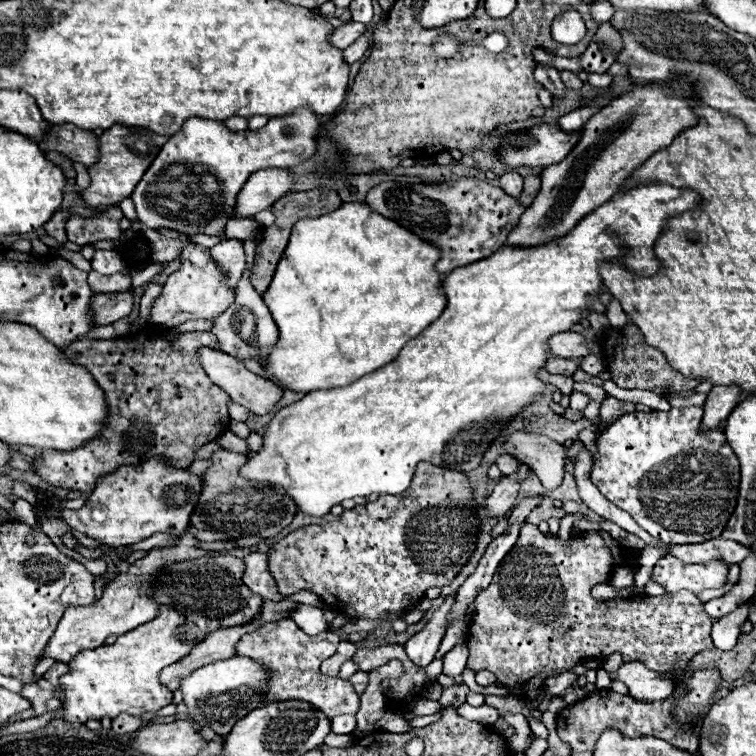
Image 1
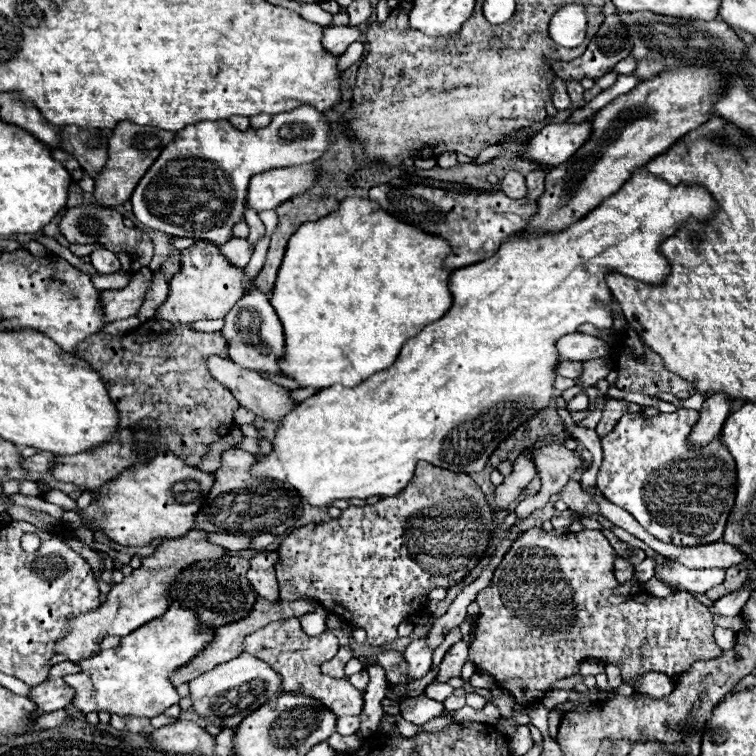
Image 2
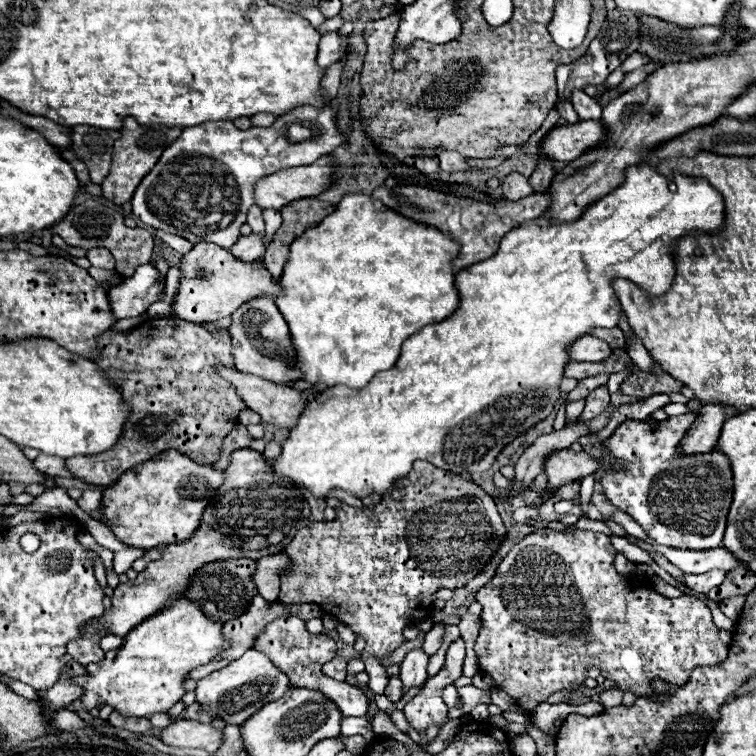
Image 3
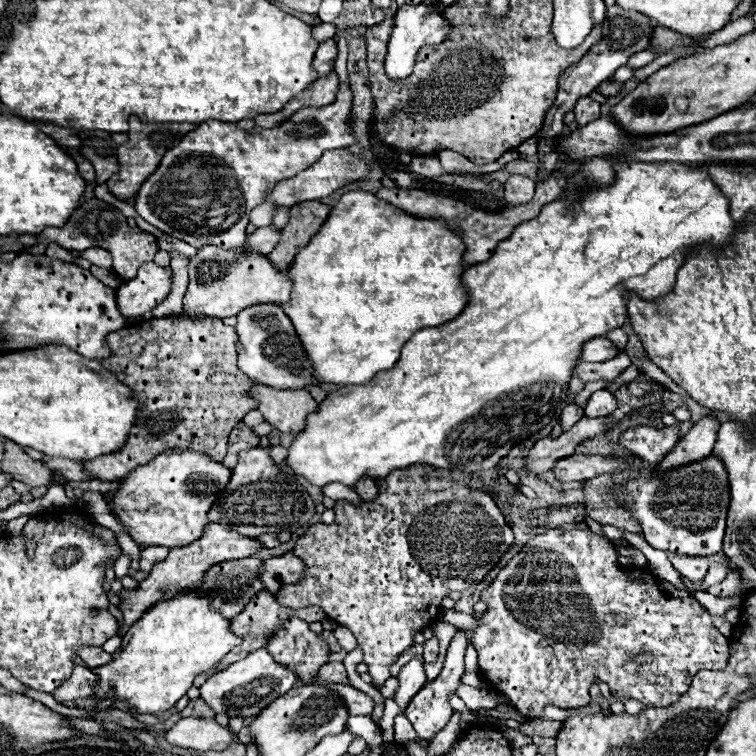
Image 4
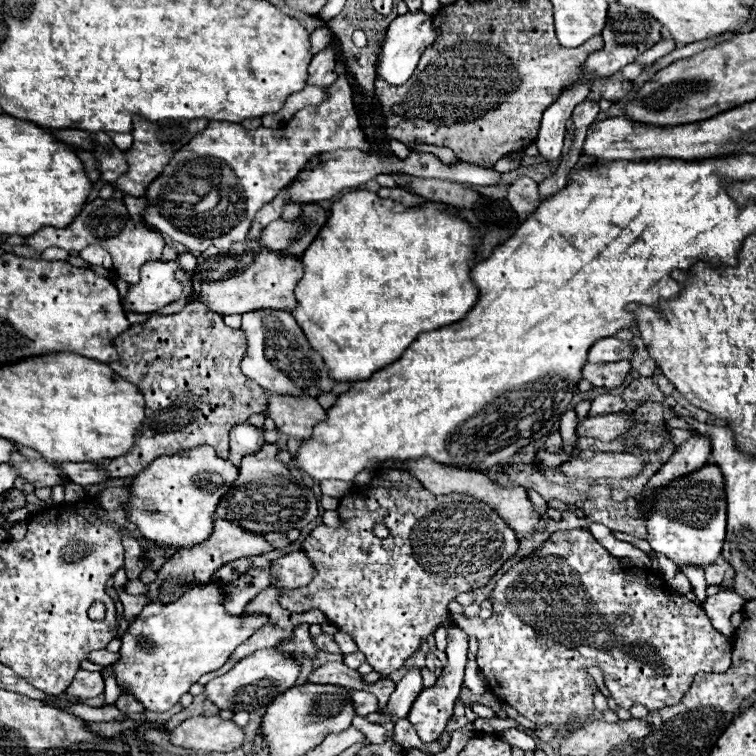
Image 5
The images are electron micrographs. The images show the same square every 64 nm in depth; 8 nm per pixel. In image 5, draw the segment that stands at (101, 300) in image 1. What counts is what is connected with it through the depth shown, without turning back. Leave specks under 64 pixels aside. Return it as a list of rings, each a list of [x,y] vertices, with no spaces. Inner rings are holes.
[[[152,260],[142,266],[140,282],[130,286],[124,310],[140,314],[158,312],[176,300],[192,302],[192,298],[192,274],[188,274],[176,260]]]

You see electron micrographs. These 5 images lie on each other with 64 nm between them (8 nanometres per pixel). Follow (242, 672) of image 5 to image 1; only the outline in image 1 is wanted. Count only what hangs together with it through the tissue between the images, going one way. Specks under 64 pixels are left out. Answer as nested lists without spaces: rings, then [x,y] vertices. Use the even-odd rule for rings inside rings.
[[[234,656],[192,672],[182,680],[180,688],[196,726],[210,726],[216,734],[230,734],[232,724],[262,704],[264,692],[268,690],[268,670],[248,656]]]

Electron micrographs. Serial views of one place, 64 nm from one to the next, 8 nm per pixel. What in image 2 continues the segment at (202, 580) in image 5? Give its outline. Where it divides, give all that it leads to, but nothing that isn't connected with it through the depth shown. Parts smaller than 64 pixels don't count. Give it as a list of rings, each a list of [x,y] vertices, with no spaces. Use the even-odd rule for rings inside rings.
[[[200,528],[192,530],[186,536],[176,538],[176,540],[164,540],[152,556],[142,560],[142,568],[138,568],[130,576],[126,576],[124,582],[112,586],[108,600],[96,612],[80,614],[70,620],[70,632],[64,636],[64,640],[56,642],[56,654],[68,656],[70,662],[84,660],[86,656],[90,658],[100,652],[100,642],[106,636],[110,636],[110,634],[126,636],[134,628],[140,628],[142,624],[158,618],[172,604],[169,592],[170,588],[176,584],[180,570],[190,568],[192,564],[196,564],[200,560],[214,560],[216,556],[224,556],[224,554],[228,554],[228,550],[208,542],[208,532],[200,530]]]

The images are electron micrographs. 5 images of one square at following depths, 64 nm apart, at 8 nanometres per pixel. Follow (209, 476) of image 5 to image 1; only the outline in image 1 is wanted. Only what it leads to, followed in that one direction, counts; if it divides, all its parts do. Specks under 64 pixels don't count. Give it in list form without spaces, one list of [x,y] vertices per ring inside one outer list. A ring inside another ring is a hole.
[[[158,456],[140,466],[124,466],[104,476],[80,510],[62,510],[62,520],[70,528],[110,548],[130,546],[158,532],[182,536],[190,526],[190,516],[198,504],[202,486],[202,476],[174,468],[166,458]]]

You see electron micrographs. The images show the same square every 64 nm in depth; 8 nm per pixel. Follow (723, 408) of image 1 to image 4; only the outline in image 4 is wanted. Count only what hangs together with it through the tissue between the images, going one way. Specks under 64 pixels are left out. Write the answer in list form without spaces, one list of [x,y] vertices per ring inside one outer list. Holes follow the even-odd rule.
[[[706,416],[704,420],[696,422],[692,430],[666,454],[660,462],[660,472],[668,472],[672,468],[680,468],[692,464],[696,460],[704,460],[712,454],[716,442],[716,428],[720,422],[714,416]]]

